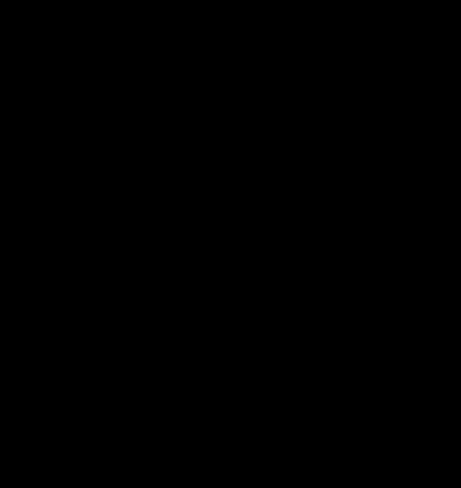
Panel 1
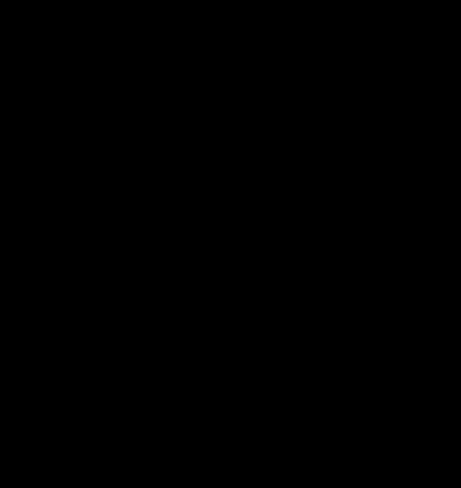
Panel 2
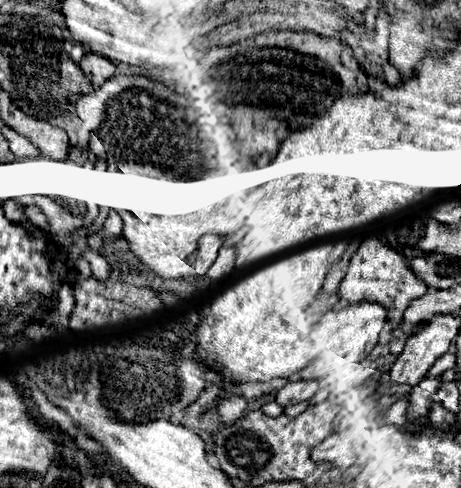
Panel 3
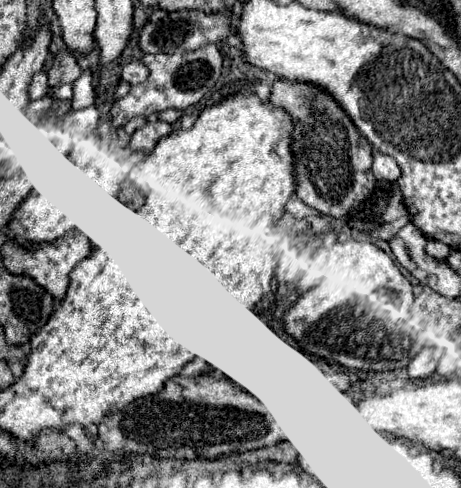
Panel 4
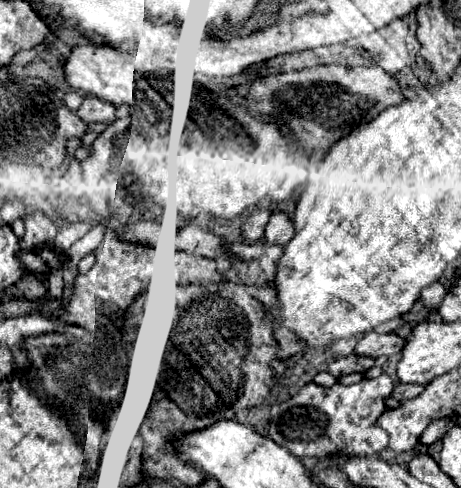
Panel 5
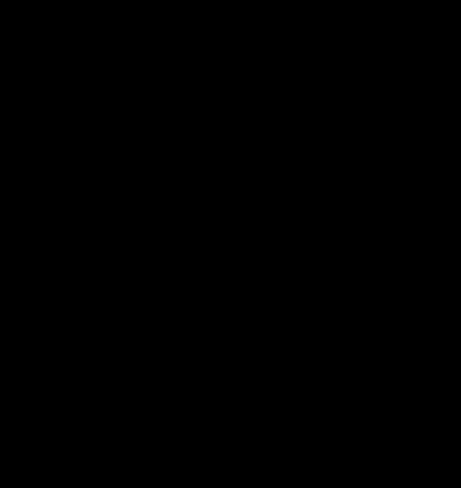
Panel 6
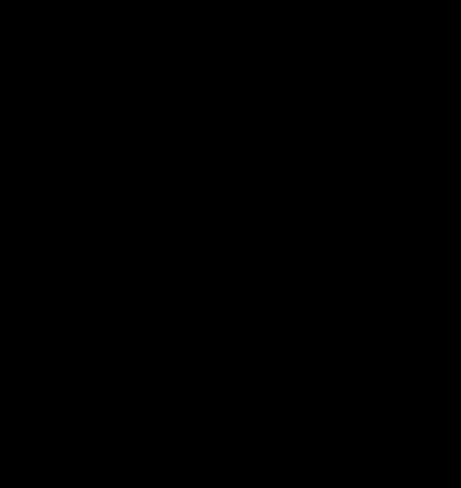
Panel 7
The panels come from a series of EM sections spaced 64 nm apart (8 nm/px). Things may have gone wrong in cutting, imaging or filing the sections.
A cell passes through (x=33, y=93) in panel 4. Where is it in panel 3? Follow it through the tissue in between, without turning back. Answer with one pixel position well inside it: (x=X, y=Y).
(x=421, y=473)

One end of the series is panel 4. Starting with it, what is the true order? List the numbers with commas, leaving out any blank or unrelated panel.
4, 3, 5

